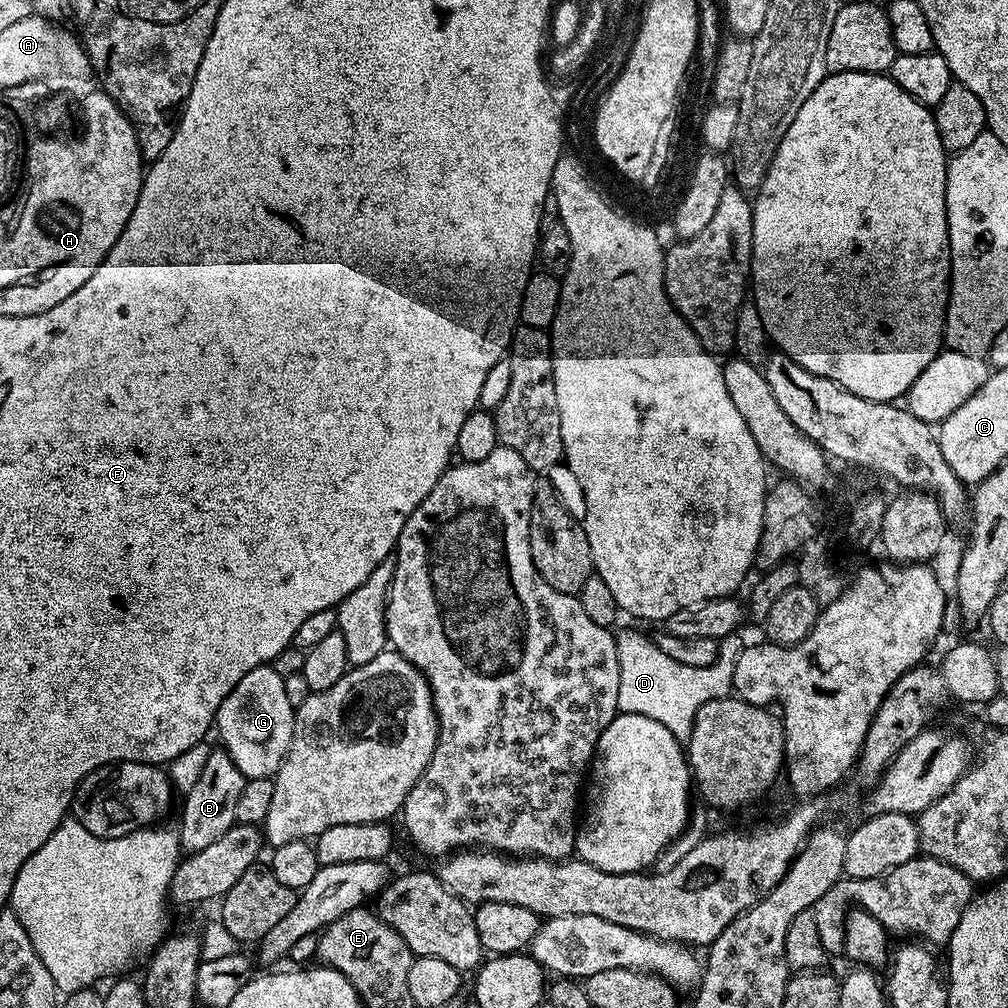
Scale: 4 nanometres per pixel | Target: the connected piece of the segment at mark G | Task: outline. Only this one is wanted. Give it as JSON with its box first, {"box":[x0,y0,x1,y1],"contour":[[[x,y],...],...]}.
{"box":[214,666,296,780],"contour":[[[265,666],[250,670],[250,674],[246,674],[246,678],[242,678],[242,682],[234,686],[234,690],[230,690],[230,694],[224,699],[216,715],[214,728],[217,733],[220,731],[219,743],[234,760],[234,766],[238,766],[238,770],[242,770],[244,777],[250,780],[263,776],[275,777],[277,768],[288,753],[296,721],[294,705],[290,702],[290,698],[286,698],[284,676],[276,673],[274,669],[275,667]]]}

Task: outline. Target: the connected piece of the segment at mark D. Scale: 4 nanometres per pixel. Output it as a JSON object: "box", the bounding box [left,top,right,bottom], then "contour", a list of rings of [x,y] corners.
{"box":[616,628,746,742],"contour":[[[628,628],[625,632],[617,631],[616,649],[618,650],[618,709],[630,714],[646,714],[662,722],[670,734],[681,742],[690,738],[694,718],[706,702],[723,696],[733,695],[734,662],[738,662],[740,649],[746,640],[740,634],[725,636],[716,649],[716,660],[710,666],[682,666],[674,658],[658,650],[655,639],[643,636],[640,632]]]}

